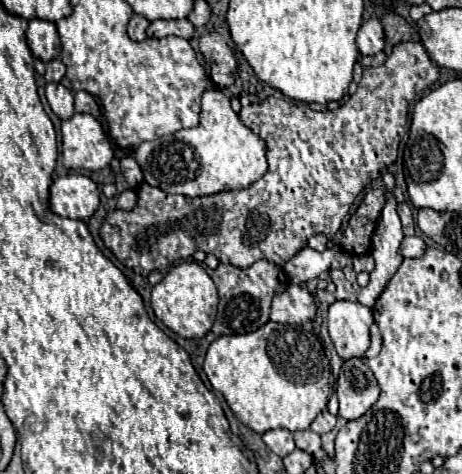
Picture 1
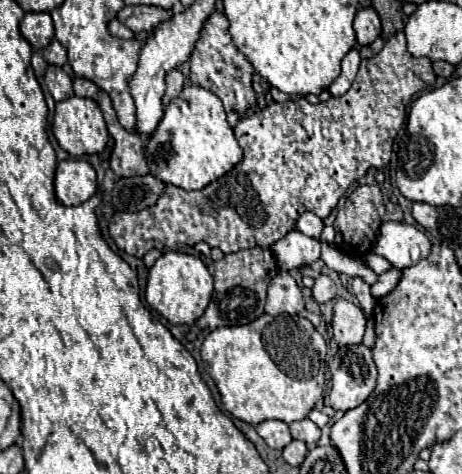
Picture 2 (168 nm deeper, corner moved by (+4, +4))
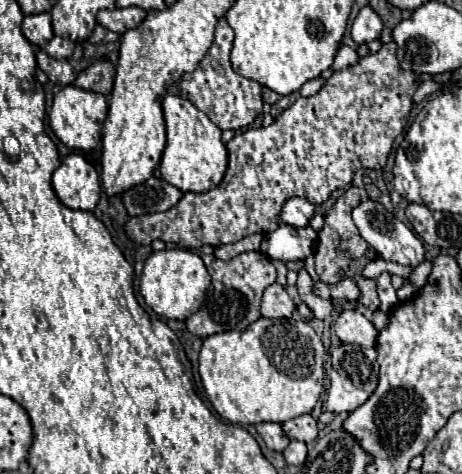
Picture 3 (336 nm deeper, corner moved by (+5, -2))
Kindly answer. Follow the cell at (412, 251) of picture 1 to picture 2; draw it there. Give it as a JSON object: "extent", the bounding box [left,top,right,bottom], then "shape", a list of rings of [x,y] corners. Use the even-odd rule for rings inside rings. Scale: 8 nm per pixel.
{"extent":[373,222,431,270],"shape":[[[383,222],[377,232],[373,252],[387,258],[397,270],[405,270],[427,258],[431,250],[429,238],[407,222]]]}

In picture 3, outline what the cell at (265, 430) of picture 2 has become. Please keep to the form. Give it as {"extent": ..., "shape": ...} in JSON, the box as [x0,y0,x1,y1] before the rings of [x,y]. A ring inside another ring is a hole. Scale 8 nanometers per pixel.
{"extent":[256,422,288,452],"shape":[[[262,422],[256,426],[256,432],[262,436],[264,444],[270,448],[270,450],[276,450],[276,452],[282,452],[286,446],[288,446],[288,436],[284,434],[282,430],[282,424],[270,424],[270,422]]]}

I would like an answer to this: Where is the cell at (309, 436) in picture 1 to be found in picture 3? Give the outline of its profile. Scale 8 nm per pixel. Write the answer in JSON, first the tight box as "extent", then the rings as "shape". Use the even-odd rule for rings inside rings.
{"extent":[282,414,318,444],"shape":[[[304,414],[304,416],[298,416],[294,420],[288,420],[282,424],[286,436],[290,440],[302,440],[306,444],[314,442],[318,438],[318,428],[316,428],[316,420],[310,416],[310,414]]]}

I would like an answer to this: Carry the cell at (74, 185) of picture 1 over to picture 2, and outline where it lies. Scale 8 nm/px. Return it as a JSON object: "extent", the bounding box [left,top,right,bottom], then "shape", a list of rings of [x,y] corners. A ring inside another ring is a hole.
{"extent":[55,158,97,206],"shape":[[[69,158],[59,162],[55,174],[55,194],[65,206],[77,206],[87,202],[97,192],[95,170],[87,160]]]}

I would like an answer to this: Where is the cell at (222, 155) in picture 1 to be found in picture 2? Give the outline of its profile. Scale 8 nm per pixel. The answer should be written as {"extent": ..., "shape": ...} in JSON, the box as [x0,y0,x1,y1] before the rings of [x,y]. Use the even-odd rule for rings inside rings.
{"extent":[145,84,243,190],"shape":[[[195,84],[185,86],[181,94],[165,106],[165,116],[159,122],[155,136],[145,142],[145,150],[151,174],[165,184],[183,190],[205,188],[209,182],[227,174],[243,158],[243,150],[227,124],[221,100],[213,92]]]}

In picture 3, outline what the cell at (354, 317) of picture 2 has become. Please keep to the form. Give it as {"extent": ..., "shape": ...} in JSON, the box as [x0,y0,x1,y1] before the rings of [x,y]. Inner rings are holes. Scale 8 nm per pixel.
{"extent":[334,310,378,346],"shape":[[[344,310],[336,320],[334,332],[340,338],[340,342],[358,346],[374,346],[378,336],[378,330],[372,326],[372,322],[356,310]]]}

